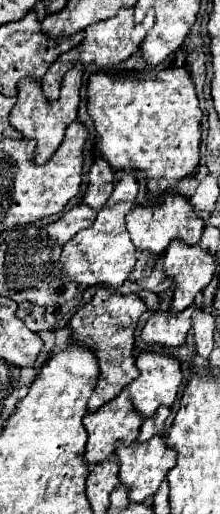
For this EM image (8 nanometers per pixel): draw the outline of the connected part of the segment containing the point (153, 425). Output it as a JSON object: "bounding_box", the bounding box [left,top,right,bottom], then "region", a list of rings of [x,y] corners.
{"bounding_box":[138,407,170,443],"region":[[[160,407],[160,411],[156,411],[156,415],[152,415],[152,419],[146,419],[144,425],[140,427],[140,435],[138,435],[138,443],[146,443],[150,437],[160,435],[164,431],[164,421],[170,415],[168,407]]]}

